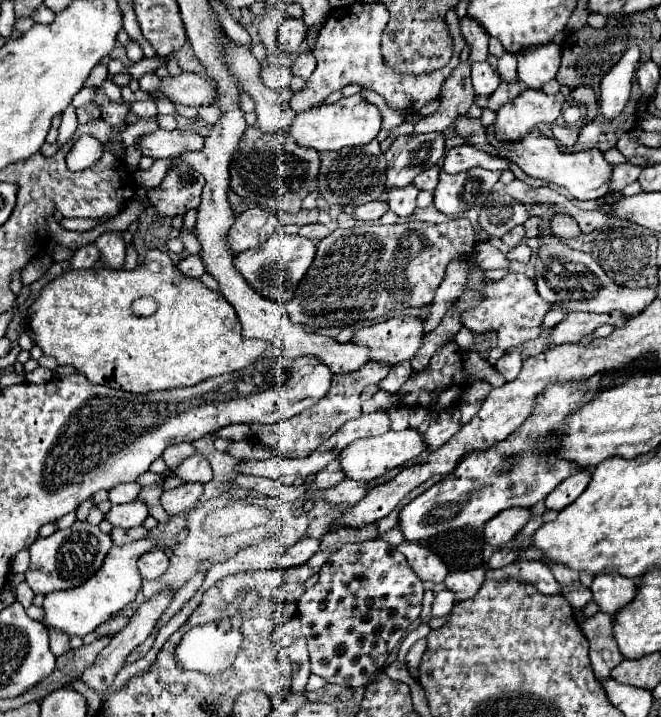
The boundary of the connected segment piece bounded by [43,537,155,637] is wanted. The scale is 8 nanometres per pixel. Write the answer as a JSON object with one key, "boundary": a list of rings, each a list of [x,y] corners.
{"boundary":[[[139,539],[121,547],[111,547],[111,551],[105,557],[105,563],[101,569],[83,585],[75,589],[55,591],[45,597],[43,601],[43,621],[47,627],[67,633],[69,637],[83,637],[91,631],[95,631],[101,623],[105,623],[111,615],[121,611],[125,605],[135,601],[137,591],[141,589],[141,575],[137,571],[137,559],[153,549],[153,539]]]}

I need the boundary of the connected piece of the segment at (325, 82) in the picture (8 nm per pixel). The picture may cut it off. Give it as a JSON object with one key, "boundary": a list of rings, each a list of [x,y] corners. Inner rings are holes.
{"boundary":[[[359,3],[359,13],[353,13],[351,9],[335,9],[329,15],[327,23],[323,25],[323,29],[315,41],[315,47],[313,47],[317,67],[315,67],[313,75],[309,79],[305,79],[305,87],[291,97],[291,103],[289,103],[291,109],[295,113],[301,113],[315,105],[321,105],[331,93],[341,91],[349,83],[359,83],[365,89],[373,89],[375,93],[385,97],[385,101],[391,109],[397,109],[397,111],[411,113],[411,111],[417,111],[417,109],[429,105],[431,101],[435,101],[439,97],[443,81],[459,65],[459,53],[465,47],[455,9],[451,9],[447,13],[449,35],[454,42],[453,59],[445,67],[441,67],[433,73],[423,73],[423,75],[399,73],[399,71],[385,67],[385,61],[381,55],[381,37],[387,27],[387,21],[389,21],[389,13],[383,3]]]}

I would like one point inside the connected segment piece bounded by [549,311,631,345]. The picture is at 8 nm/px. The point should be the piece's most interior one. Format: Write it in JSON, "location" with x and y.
{"location":[576,326]}

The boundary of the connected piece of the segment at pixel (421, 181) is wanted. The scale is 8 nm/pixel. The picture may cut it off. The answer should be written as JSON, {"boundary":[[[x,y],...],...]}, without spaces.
{"boundary":[[[431,167],[427,171],[423,171],[419,177],[415,177],[413,185],[417,189],[425,189],[425,191],[433,191],[437,187],[437,177],[439,177],[439,167]]]}

